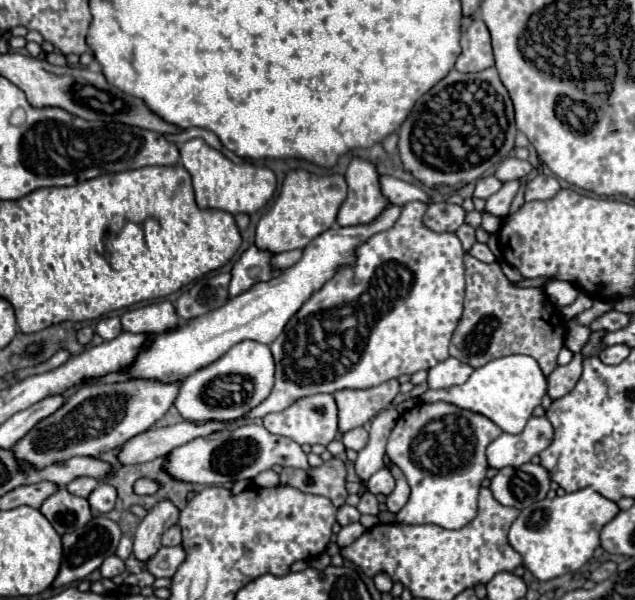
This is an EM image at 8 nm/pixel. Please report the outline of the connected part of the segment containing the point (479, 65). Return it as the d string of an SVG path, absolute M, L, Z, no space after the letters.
M476 16L472 26L462 34L460 40L462 54L456 60L456 70L460 72L480 72L494 66L492 46L490 46L490 32L486 24Z

